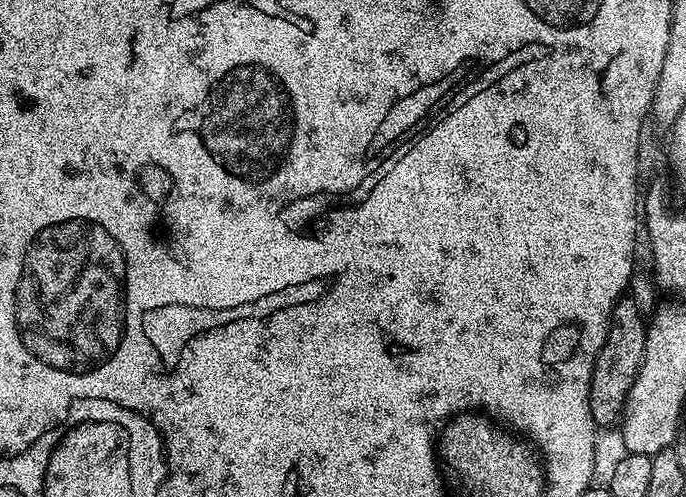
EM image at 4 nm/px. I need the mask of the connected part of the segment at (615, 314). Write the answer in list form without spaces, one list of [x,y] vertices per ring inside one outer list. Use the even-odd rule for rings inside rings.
[[[631,298],[620,299],[612,312],[606,342],[594,362],[590,378],[590,412],[597,427],[611,427],[621,419],[630,386],[634,386],[634,378],[642,366],[647,333],[646,317],[640,313],[635,302]]]

